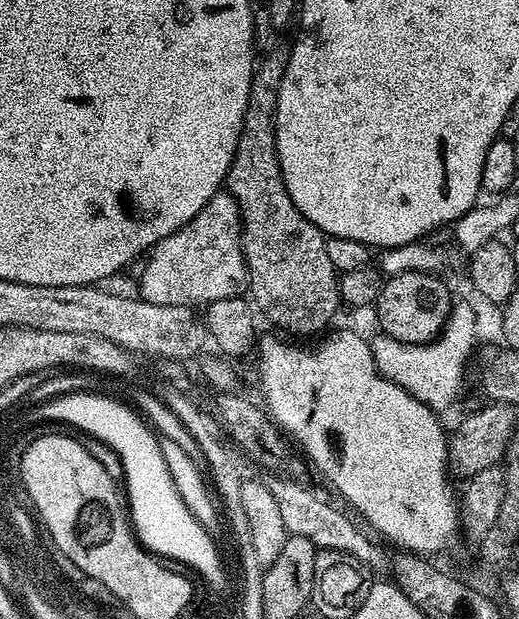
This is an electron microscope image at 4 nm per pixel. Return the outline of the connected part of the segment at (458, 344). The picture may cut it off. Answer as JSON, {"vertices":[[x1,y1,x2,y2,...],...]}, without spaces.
{"vertices":[[462,301,453,306,446,325,434,340,426,345,402,345,396,339,378,335,370,341,370,350,374,362,382,376,404,387,420,403,429,409,443,411,458,397,462,389,462,376,466,373,466,364,470,361,470,352,474,349,474,340,478,337,478,317,468,302]]}

